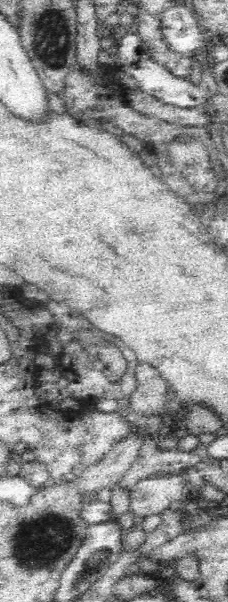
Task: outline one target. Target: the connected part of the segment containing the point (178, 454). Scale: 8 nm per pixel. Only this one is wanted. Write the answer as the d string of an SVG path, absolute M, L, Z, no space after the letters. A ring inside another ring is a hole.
M144 428L141 429L141 436L143 445L140 447L140 453L137 454L136 460L124 479L119 482L119 485L128 487L130 491L133 491L137 481L146 479L155 473L165 473L165 470L179 471L191 465L195 467L195 463L201 461L195 453L187 453L187 451L159 451L154 435Z

